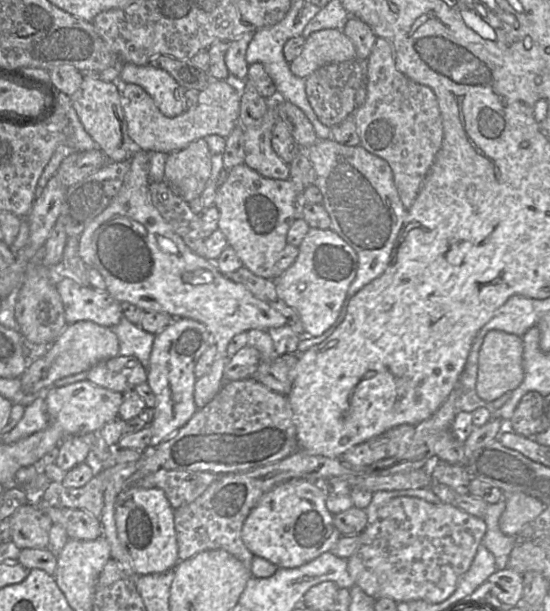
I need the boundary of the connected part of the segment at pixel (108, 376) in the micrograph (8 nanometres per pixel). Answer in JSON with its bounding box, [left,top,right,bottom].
[87,356,147,393]

